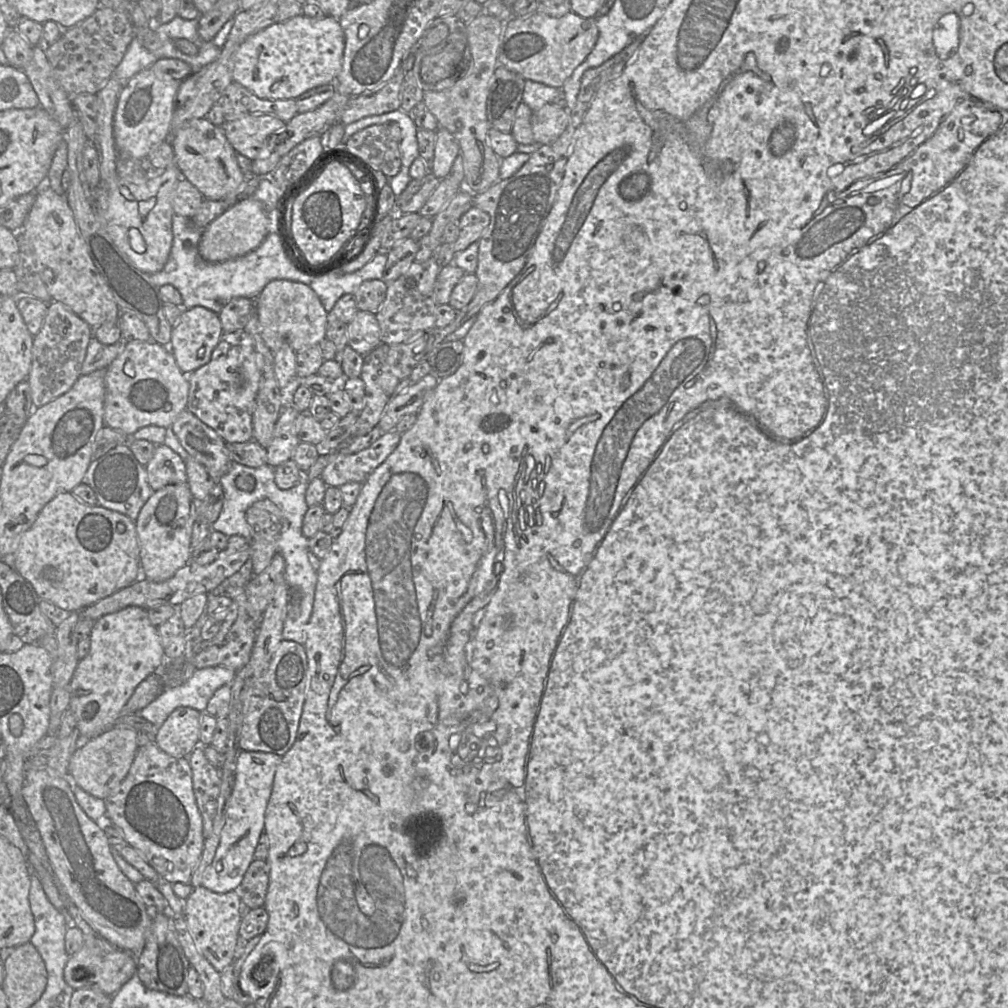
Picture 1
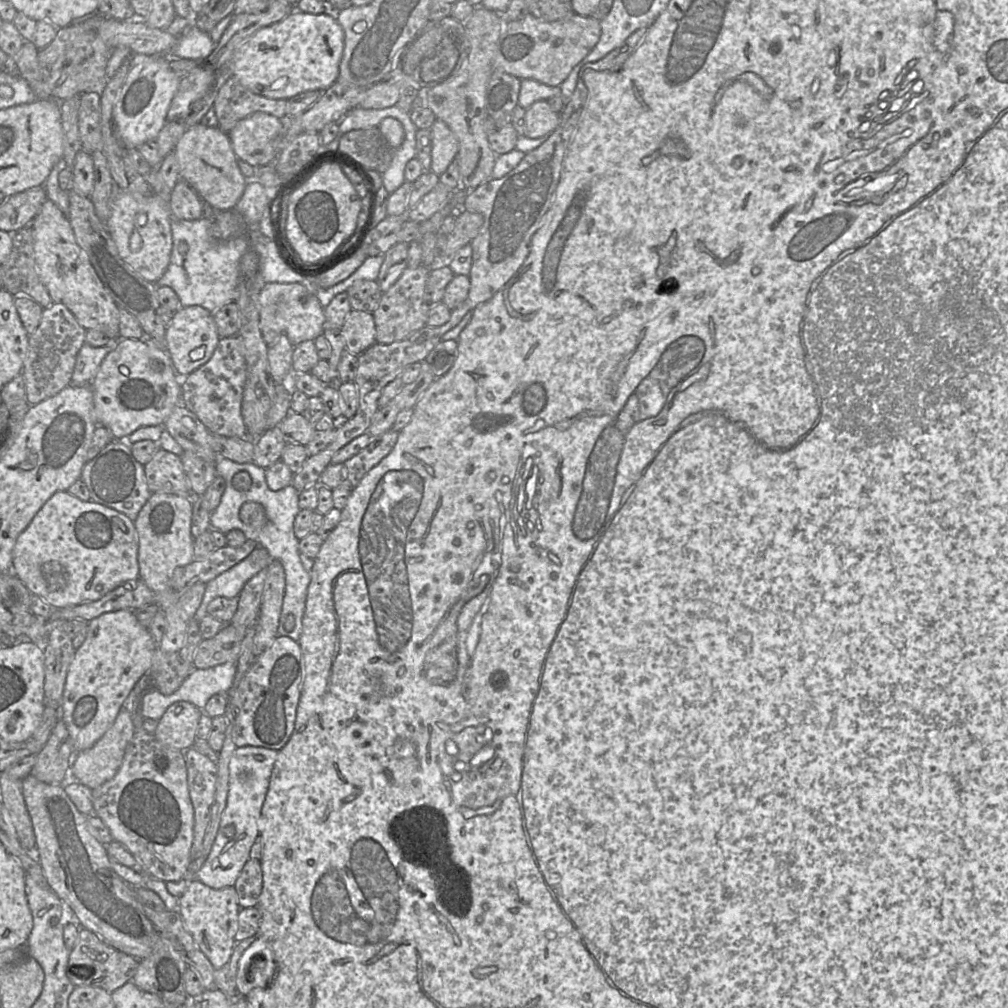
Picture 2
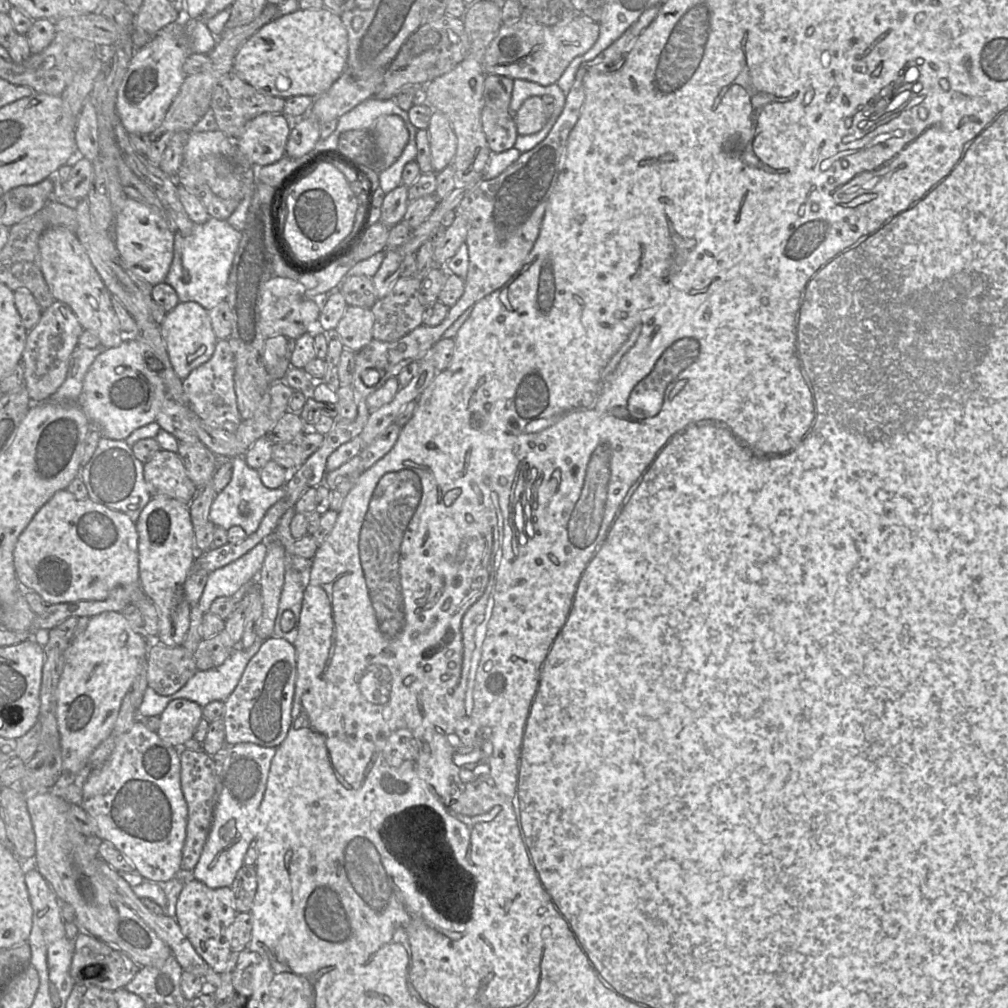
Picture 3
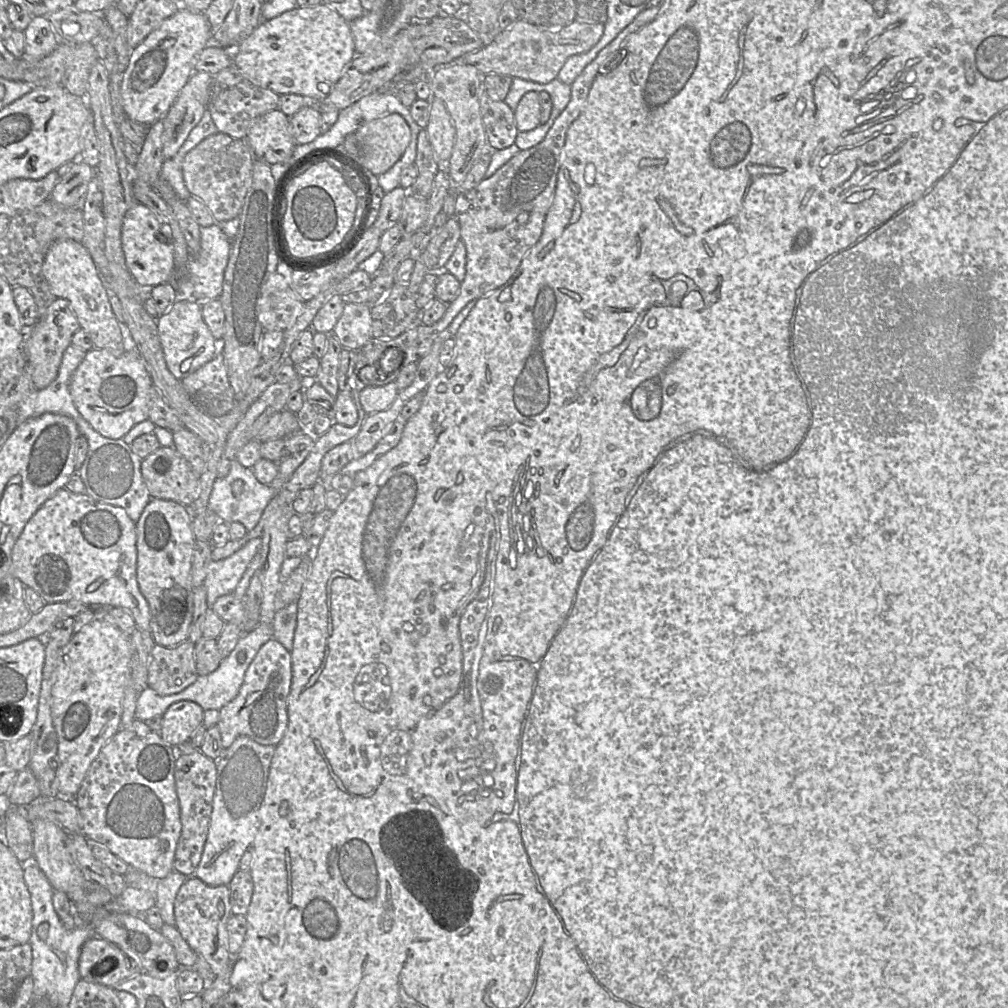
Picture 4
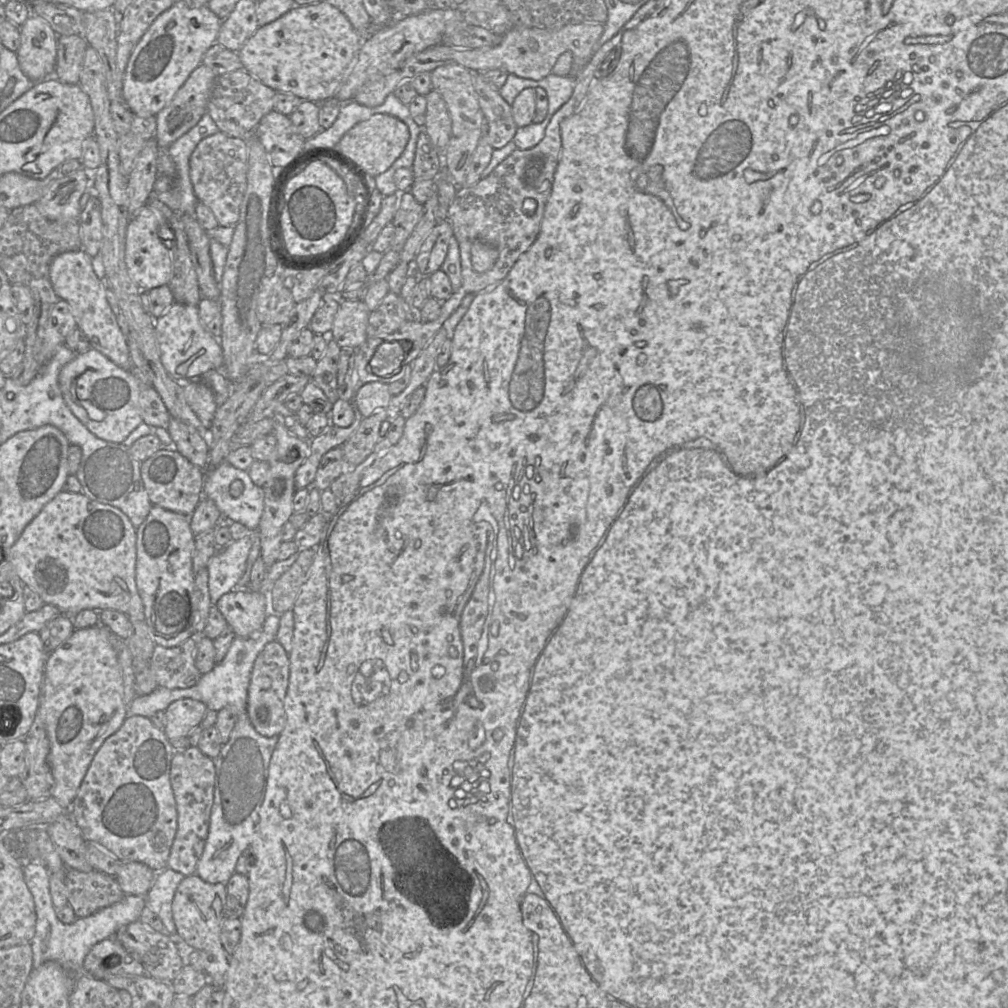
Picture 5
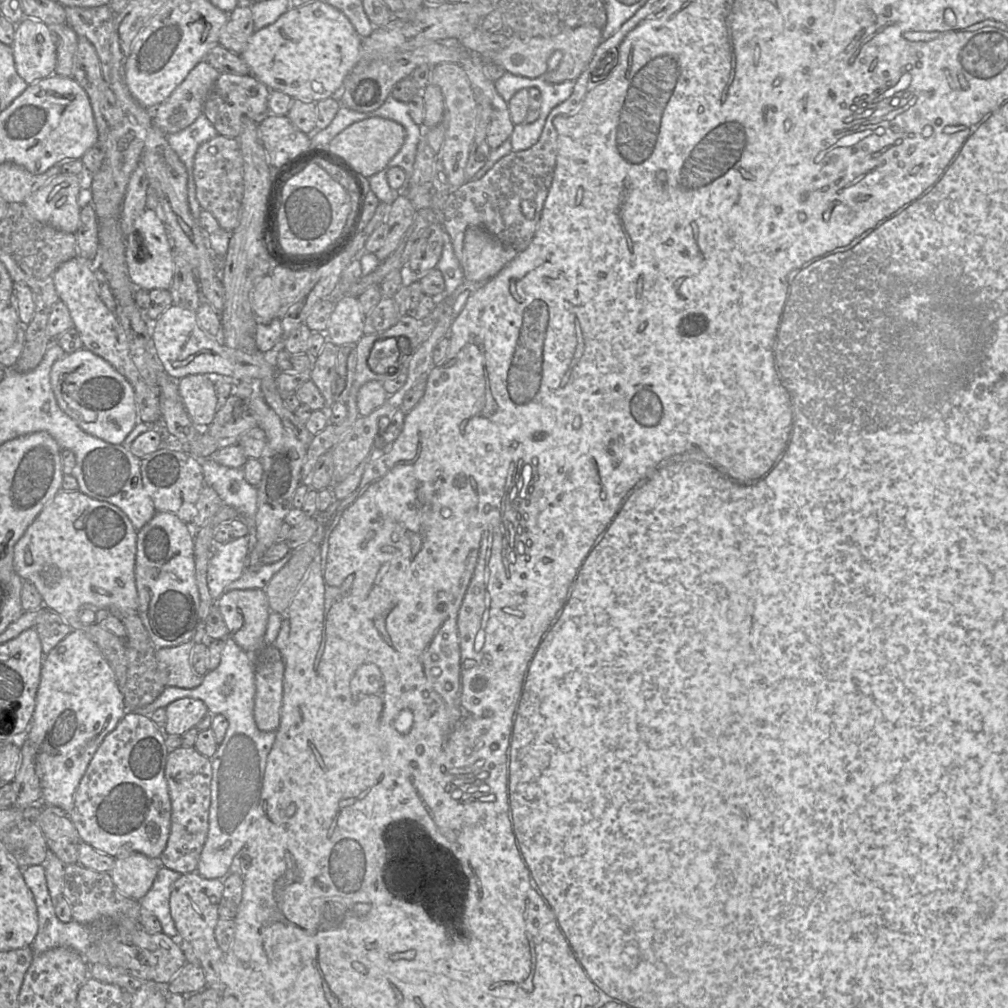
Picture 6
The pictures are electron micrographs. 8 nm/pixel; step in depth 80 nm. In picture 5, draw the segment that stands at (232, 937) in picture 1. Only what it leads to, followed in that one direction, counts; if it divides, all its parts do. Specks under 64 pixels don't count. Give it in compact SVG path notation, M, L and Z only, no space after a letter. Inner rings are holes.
M198 875L185 876L179 883L172 902L172 916L177 934L202 957L204 973L215 988L223 988L224 975L229 967L229 955L221 942L222 924L225 920L224 904L226 884L211 884Z

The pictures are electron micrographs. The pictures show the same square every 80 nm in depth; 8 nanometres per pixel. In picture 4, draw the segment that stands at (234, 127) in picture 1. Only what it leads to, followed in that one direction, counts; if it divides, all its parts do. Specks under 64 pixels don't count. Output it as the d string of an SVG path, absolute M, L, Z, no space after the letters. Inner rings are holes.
M280 109L265 113L249 127L246 142L256 159L269 165L287 162L296 146L290 117Z

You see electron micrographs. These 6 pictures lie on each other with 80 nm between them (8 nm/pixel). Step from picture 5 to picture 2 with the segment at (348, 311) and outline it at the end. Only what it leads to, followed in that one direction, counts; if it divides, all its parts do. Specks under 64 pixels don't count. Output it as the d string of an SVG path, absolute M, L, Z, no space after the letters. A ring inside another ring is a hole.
M352 309L341 327L345 349L359 355L376 343L374 316L369 312Z

